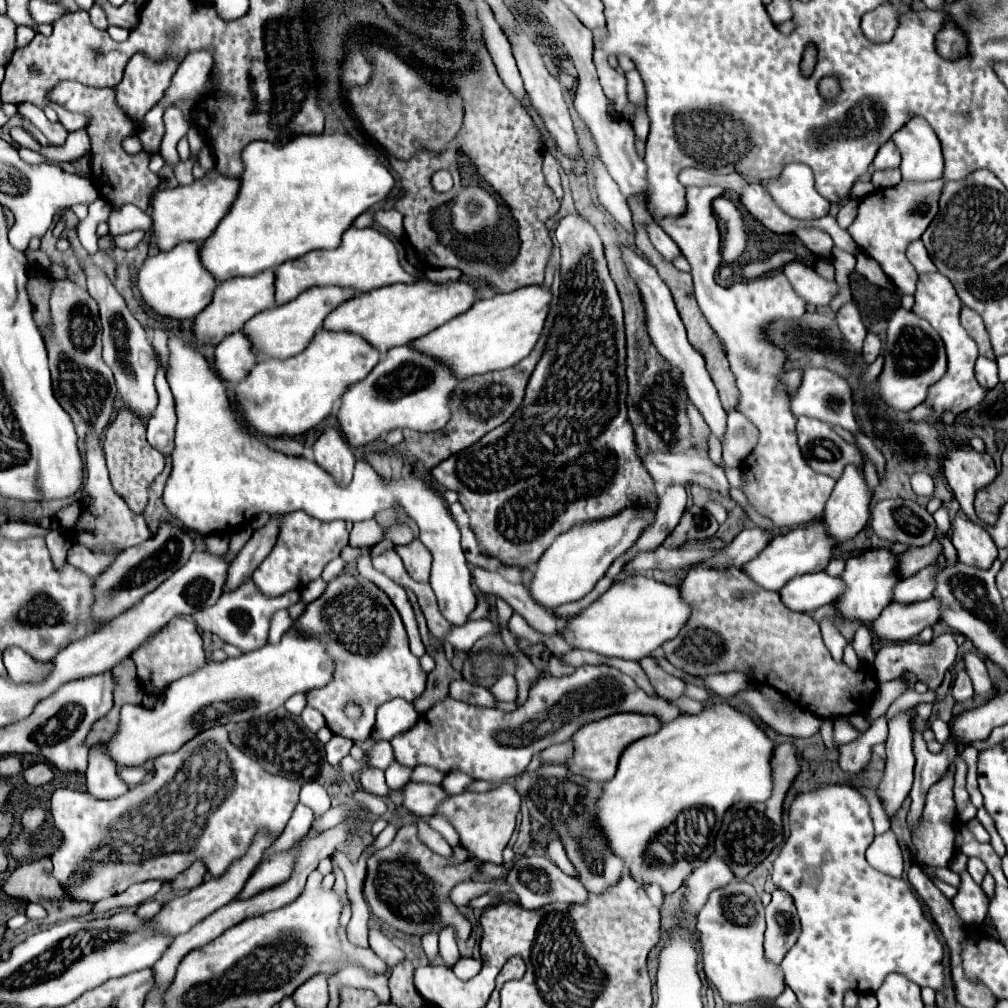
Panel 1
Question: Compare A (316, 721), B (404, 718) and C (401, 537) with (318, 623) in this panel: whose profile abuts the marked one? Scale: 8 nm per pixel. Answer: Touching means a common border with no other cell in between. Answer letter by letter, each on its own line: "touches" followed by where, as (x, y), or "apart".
A: touches (319, 712)
B: touches (383, 703)
C: apart

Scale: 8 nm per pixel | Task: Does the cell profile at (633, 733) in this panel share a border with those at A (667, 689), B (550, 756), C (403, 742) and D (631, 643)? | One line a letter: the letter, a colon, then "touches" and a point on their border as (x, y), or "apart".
A: apart
B: touches (571, 751)
C: touches (617, 712)
D: apart

